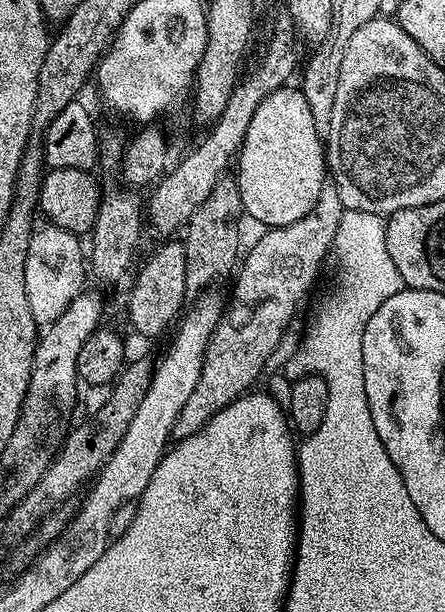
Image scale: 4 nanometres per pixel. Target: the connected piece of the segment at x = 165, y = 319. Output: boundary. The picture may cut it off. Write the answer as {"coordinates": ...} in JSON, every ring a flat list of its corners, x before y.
{"coordinates":[[163,242,144,264,142,261,141,267,134,273,129,289,131,297,127,300,127,316,131,319,132,326,143,336,159,336,171,323,172,327,184,311,183,300,188,299,185,286,185,250,182,243,169,243,173,242]]}

